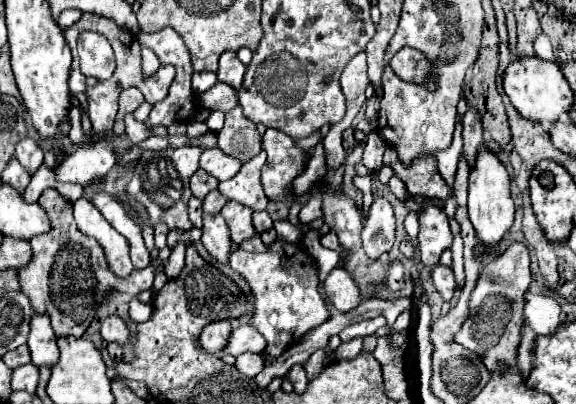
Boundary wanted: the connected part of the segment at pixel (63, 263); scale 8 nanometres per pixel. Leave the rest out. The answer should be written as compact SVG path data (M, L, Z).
M46 189L40 195L38 203L48 213L52 221L52 229L48 231L48 235L44 233L30 241L34 253L32 265L28 265L28 269L20 269L18 277L24 295L32 303L32 309L36 313L50 317L56 337L82 337L82 333L86 331L86 327L90 325L96 313L96 305L100 303L100 297L108 289L136 296L139 291L153 287L156 273L164 273L164 265L160 263L156 267L148 265L144 271L132 271L130 277L118 277L108 267L102 245L96 239L80 233L78 227L74 225L72 203L68 199L64 199L56 189Z

